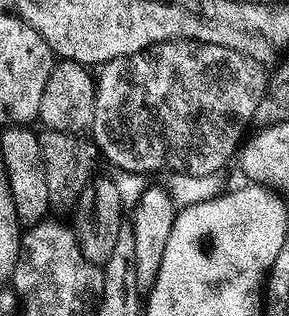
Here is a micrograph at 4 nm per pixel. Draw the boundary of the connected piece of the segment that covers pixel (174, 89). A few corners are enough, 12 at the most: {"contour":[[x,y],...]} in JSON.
{"contour":[[178,39],[99,68],[90,143],[144,175],[219,175],[257,59]]}

